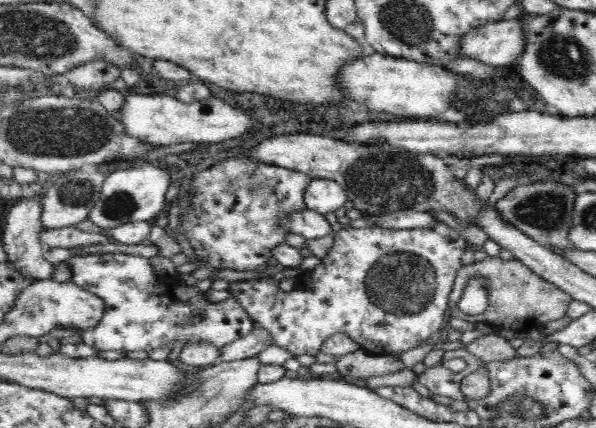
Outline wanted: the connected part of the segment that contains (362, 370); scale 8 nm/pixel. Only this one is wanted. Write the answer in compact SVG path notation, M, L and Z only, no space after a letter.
M363 349L336 356L336 371L347 382L363 383L369 377L379 377L405 369L401 359L394 359L389 354L375 355Z

